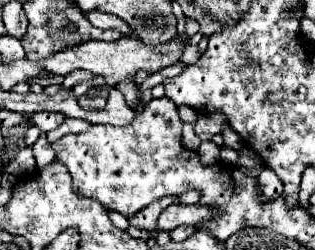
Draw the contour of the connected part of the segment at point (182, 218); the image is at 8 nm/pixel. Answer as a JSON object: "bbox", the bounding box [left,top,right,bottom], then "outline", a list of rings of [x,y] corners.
{"bbox":[157,204,207,232],"outline":[[[171,204],[161,212],[157,232],[169,232],[171,228],[177,228],[181,224],[195,226],[199,224],[199,220],[207,220],[207,208],[199,208],[199,204],[193,204],[193,206]]]}

